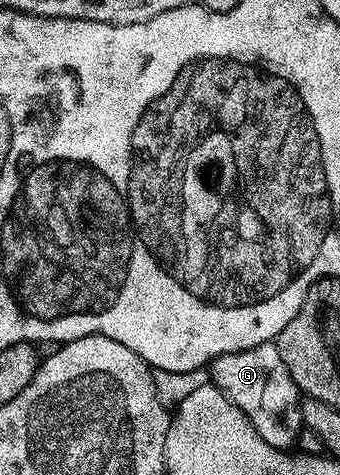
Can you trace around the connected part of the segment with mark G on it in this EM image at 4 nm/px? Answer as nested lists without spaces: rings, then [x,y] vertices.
[[[275,343],[250,347],[246,351],[234,351],[230,355],[222,355],[212,361],[210,374],[211,384],[215,385],[217,389],[221,389],[230,399],[230,403],[234,403],[234,407],[238,407],[238,411],[242,411],[242,415],[246,415],[246,419],[250,419],[250,423],[254,423],[254,431],[258,431],[258,435],[262,435],[262,439],[266,439],[266,443],[270,443],[270,447],[288,451],[297,444],[300,431],[304,428],[300,410],[302,394],[294,383],[286,363],[282,363],[282,355]]]

